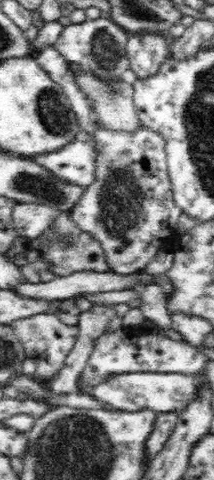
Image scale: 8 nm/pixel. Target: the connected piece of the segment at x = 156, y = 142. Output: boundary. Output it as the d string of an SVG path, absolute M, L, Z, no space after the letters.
M86 94L86 101L90 105L90 112L94 122L92 132L82 131L80 138L88 141L94 149L94 178L88 186L82 187L80 196L68 210L69 219L104 249L104 256L110 269L116 272L136 272L151 261L160 250L166 238L175 234L173 226L183 210L176 206L171 182L166 170L164 154L164 139L150 127L138 124L130 128L106 128L95 112L95 100Z

